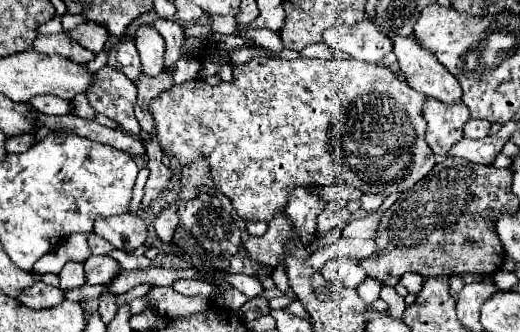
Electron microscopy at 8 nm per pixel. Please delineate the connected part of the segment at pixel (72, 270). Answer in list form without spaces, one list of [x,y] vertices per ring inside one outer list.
[[[68,261],[68,263],[62,267],[62,271],[58,273],[58,277],[60,277],[60,289],[72,289],[72,287],[86,285],[86,277],[84,277],[82,263]]]

